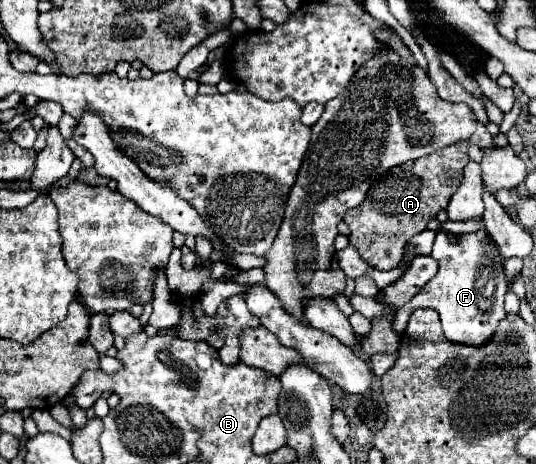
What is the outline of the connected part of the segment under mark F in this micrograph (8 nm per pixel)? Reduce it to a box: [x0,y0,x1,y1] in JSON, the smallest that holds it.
[393,232,507,346]

